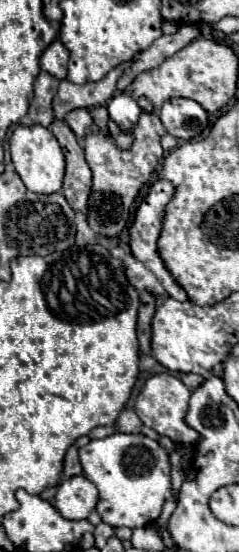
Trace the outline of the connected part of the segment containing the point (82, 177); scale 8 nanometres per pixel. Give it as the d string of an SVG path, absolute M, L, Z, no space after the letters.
M53 121L49 127L55 139L59 141L65 155L65 181L63 181L63 197L73 207L73 211L87 211L87 199L91 193L91 169L85 161L83 149L79 147L73 131L63 121Z

